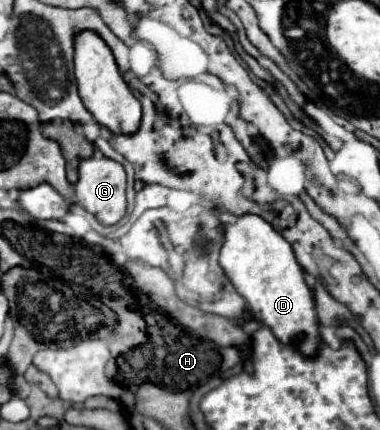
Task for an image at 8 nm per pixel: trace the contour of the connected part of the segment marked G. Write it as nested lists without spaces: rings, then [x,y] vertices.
[[[101,154],[85,158],[79,164],[79,180],[75,184],[75,198],[77,198],[77,204],[83,206],[87,212],[91,212],[101,224],[105,224],[105,226],[117,224],[127,212],[123,166],[111,158],[101,156]]]

